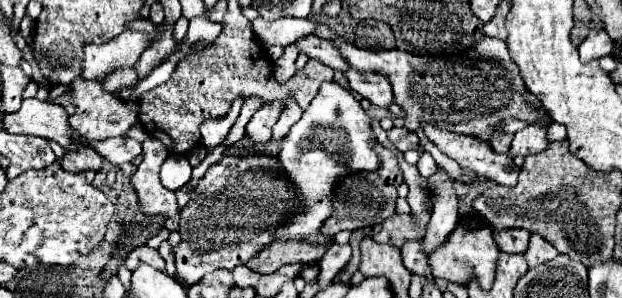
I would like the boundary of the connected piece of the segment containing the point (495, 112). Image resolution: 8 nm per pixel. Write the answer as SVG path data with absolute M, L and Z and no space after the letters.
M316 23L316 35L330 39L340 55L354 67L366 73L384 73L392 81L394 89L394 101L402 107L404 115L404 127L410 131L416 131L422 127L422 123L436 125L438 129L448 129L454 133L464 133L478 137L482 141L490 141L490 137L498 135L496 129L498 123L506 119L520 119L528 125L514 133L512 145L510 145L510 157L528 157L534 153L540 153L548 149L552 143L548 139L548 127L552 125L552 117L548 117L544 107L532 109L528 101L524 101L524 93L528 93L528 87L524 85L524 79L520 77L520 69L514 61L510 61L510 55L506 51L494 53L498 57L482 59L482 49L498 51L506 49L506 43L500 39L484 37L478 43L474 43L466 53L462 55L412 55L400 49L392 51L368 51L358 49L352 43L348 43L344 37L336 35L328 23Z

